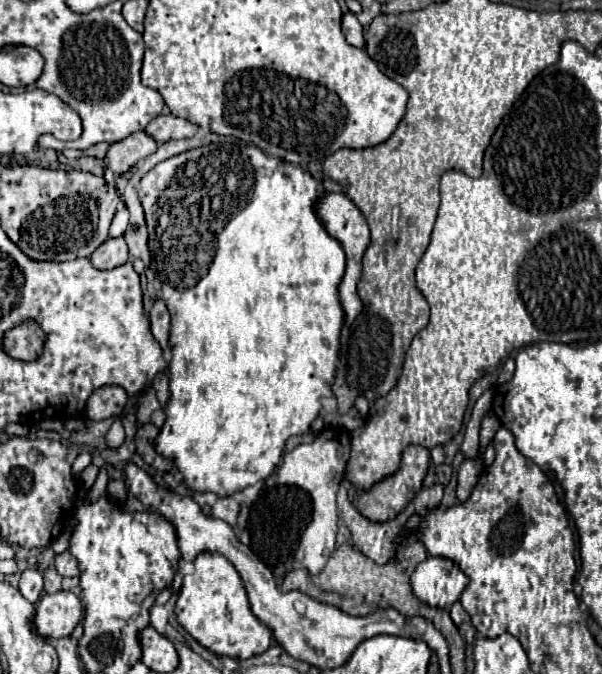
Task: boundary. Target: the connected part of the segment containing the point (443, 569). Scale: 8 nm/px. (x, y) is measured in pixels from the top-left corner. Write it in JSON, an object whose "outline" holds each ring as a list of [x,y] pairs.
{"outline":[[[433,556],[421,562],[411,576],[415,596],[423,604],[435,608],[451,608],[453,602],[459,600],[467,582],[469,578],[453,560]]]}

